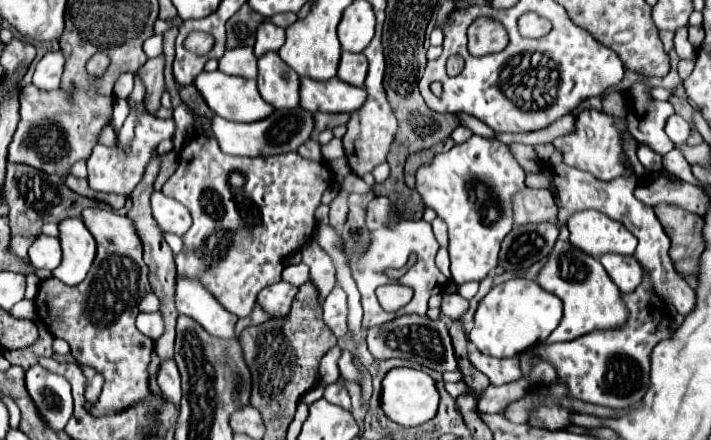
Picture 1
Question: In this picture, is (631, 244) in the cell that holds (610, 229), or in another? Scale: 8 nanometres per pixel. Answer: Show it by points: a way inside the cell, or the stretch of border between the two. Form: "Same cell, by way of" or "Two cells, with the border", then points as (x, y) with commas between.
Same cell, by way of (624, 247)

